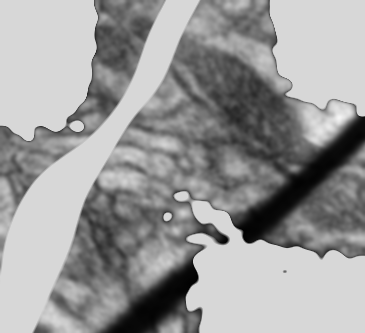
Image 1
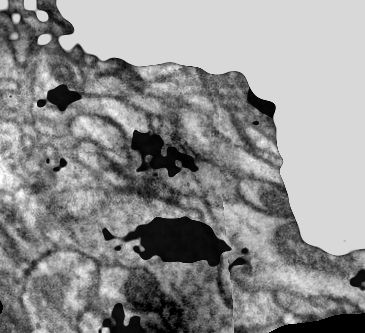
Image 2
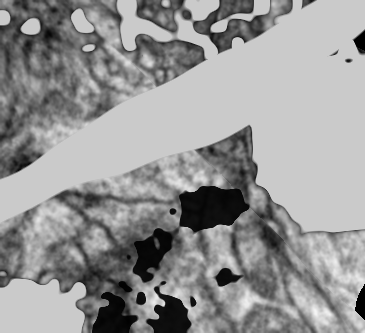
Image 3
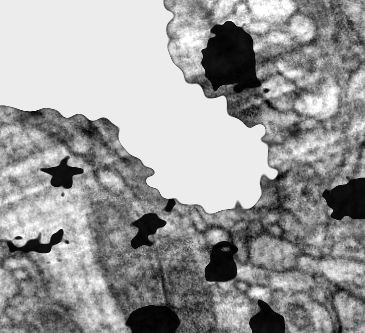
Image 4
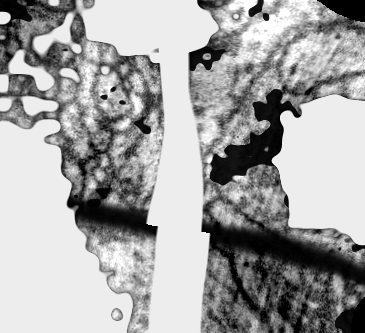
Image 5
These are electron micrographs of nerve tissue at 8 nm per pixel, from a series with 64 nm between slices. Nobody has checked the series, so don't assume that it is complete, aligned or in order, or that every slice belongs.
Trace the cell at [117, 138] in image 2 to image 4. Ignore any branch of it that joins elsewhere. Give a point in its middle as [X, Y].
[275, 255]

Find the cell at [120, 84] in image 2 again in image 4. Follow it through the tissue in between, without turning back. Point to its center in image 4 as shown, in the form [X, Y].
[296, 281]

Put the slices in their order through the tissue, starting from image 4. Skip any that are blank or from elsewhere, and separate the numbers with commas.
4, 3, 5, 1, 2

